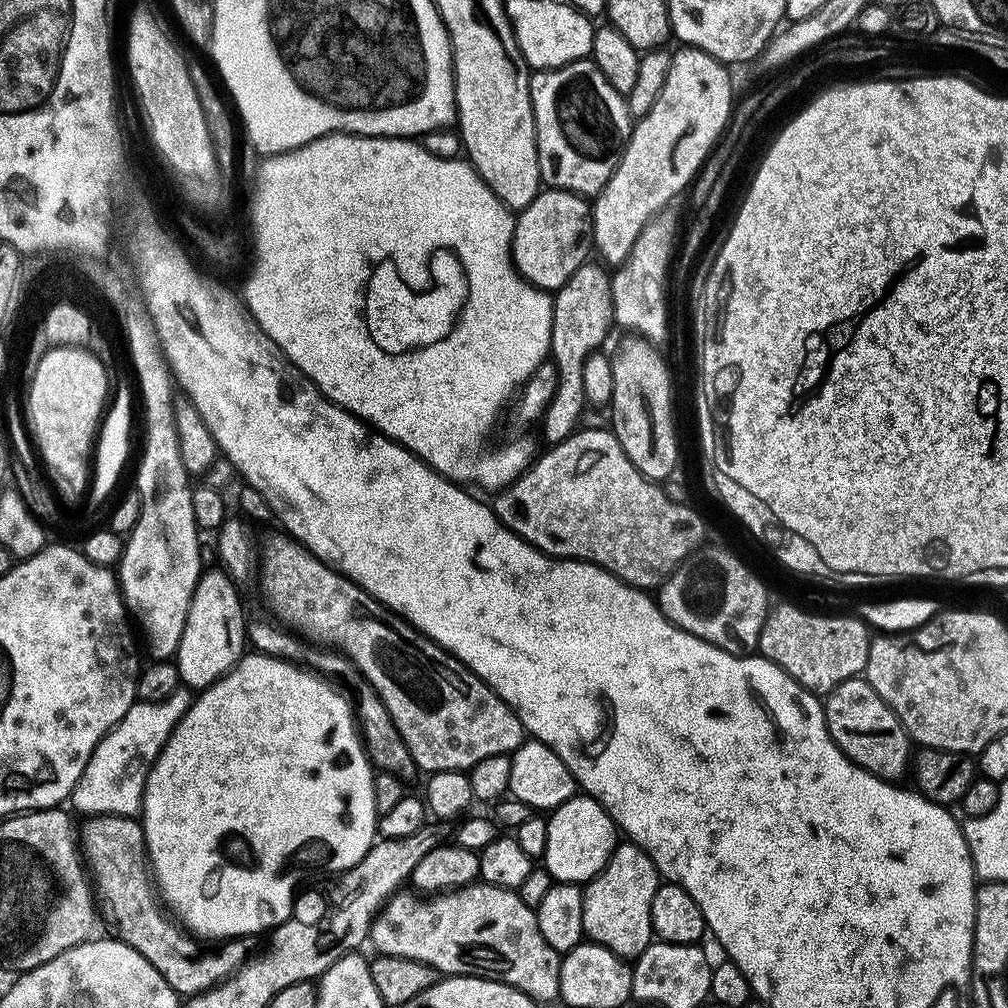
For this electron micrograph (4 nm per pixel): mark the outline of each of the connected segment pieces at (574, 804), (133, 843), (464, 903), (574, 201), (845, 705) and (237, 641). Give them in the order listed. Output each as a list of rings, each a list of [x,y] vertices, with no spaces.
[[[576,794],[547,817],[548,837],[542,864],[548,867],[553,881],[584,886],[600,872],[602,864],[596,853],[596,812],[598,805],[591,796]]]
[[[101,816],[89,819],[86,830],[81,831],[81,855],[95,878],[101,899],[108,902],[109,910],[103,911],[102,920],[108,927],[114,928],[116,938],[123,944],[136,950],[162,976],[167,984],[181,998],[191,998],[209,992],[225,981],[231,980],[243,968],[251,957],[247,941],[227,941],[222,952],[214,954],[204,947],[194,936],[182,929],[168,914],[156,893],[155,881],[151,872],[151,861],[148,859],[148,844],[145,841],[143,823],[137,819],[120,816]]]
[[[483,882],[458,892],[428,898],[423,904],[416,896],[397,894],[372,924],[370,944],[381,956],[410,958],[426,966],[436,968],[445,977],[479,976],[481,980],[493,980],[526,993],[537,1005],[557,1003],[562,990],[562,956],[542,938],[538,926],[536,908],[523,900],[520,892],[507,892]]]
[[[544,190],[530,207],[519,213],[512,239],[512,261],[515,262],[520,276],[530,282],[535,288],[543,292],[555,294],[578,274],[582,265],[589,263],[594,252],[594,241],[592,238],[592,209],[593,205],[585,197],[576,196],[573,192],[557,192],[555,190]]]
[[[857,678],[842,682],[833,692],[829,692],[824,704],[824,713],[830,734],[834,742],[844,751],[846,758],[866,769],[880,780],[900,782],[904,775],[909,775],[910,765],[914,760],[914,741],[908,735],[902,722],[882,702],[882,698],[868,684],[867,679]]]
[[[223,570],[205,571],[200,577],[194,594],[194,602],[190,606],[190,618],[186,622],[186,634],[182,634],[180,651],[174,657],[174,665],[180,671],[181,685],[191,689],[193,693],[202,693],[224,676],[229,676],[246,655],[246,649],[249,647],[248,625],[250,620],[249,617],[244,617],[244,604],[240,601],[240,592],[236,588],[239,588],[237,581]]]

